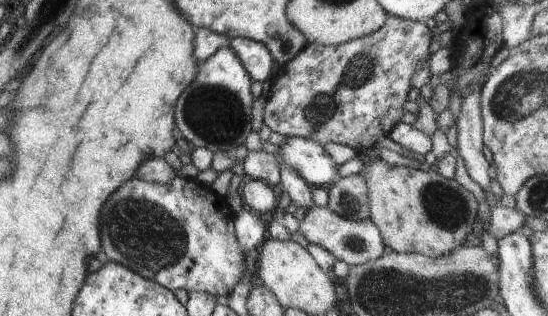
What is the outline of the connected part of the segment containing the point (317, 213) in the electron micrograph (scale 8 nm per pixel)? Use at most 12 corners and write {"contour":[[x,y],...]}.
{"contour":[[309,208],[297,229],[349,267],[386,251],[370,220]]}

